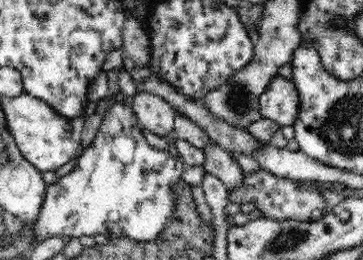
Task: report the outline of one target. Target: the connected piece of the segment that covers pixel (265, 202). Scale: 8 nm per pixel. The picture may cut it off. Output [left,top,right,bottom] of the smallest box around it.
[228,171,327,222]

